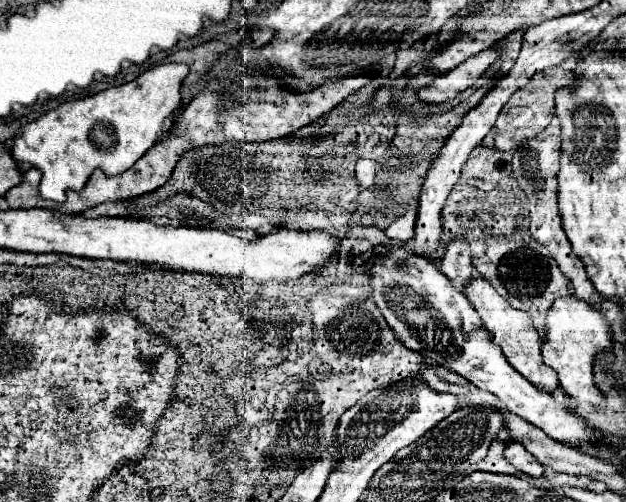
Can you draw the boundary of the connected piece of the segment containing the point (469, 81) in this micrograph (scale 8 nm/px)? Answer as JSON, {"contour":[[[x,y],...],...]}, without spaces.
{"contour":[[[485,49],[467,61],[459,63],[455,69],[435,77],[435,81],[423,89],[417,91],[417,99],[427,105],[443,105],[455,99],[457,93],[473,87],[473,81],[487,73],[493,61],[499,59],[497,49]]]}

